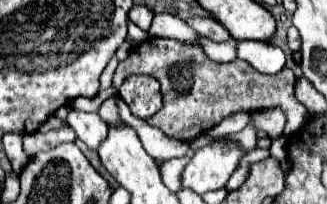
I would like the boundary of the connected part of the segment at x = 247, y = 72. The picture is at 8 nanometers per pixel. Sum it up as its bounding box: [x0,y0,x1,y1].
[113,37,309,143]

